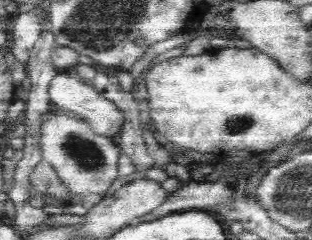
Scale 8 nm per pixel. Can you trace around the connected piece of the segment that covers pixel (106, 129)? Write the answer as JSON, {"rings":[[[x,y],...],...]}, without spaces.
{"rings":[[[64,72],[55,75],[48,88],[49,100],[53,107],[62,108],[70,114],[81,116],[95,134],[115,140],[124,123],[124,114],[104,96],[101,96],[89,83],[81,81],[77,76],[69,76]]]}

